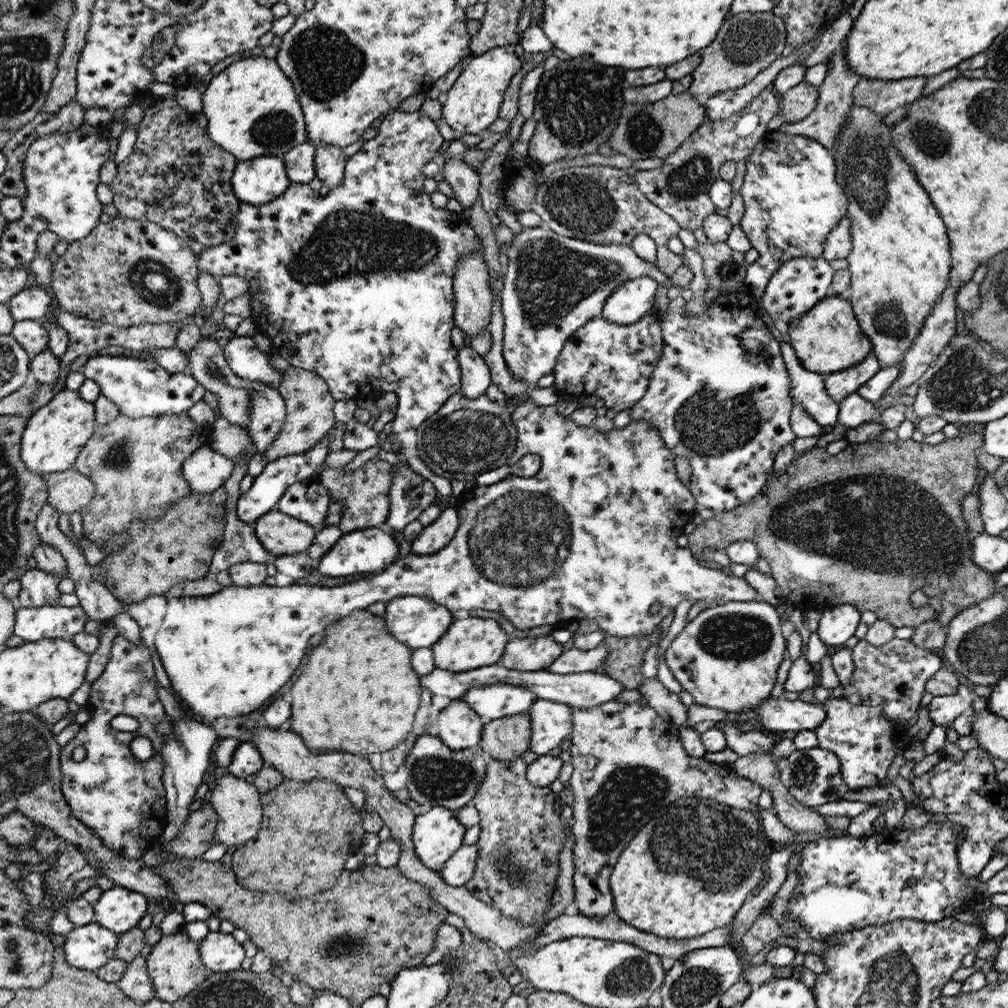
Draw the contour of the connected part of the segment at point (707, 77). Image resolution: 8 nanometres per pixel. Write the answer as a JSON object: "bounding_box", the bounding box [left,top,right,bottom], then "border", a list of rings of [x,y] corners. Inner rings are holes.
{"bounding_box":[688,11,786,98],"border":[[[774,11],[761,13],[738,13],[729,15],[718,31],[716,38],[706,48],[701,50],[700,64],[692,72],[692,84],[688,92],[697,98],[698,94],[717,95],[720,92],[740,88],[748,84],[755,76],[767,69],[782,54],[786,48],[786,25]]]}

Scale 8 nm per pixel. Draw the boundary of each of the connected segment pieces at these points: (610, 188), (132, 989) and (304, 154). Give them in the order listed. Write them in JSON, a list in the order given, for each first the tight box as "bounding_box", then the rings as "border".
[{"bounding_box":[530,166,680,246],"border":[[[586,166],[568,169],[562,174],[562,179],[552,180],[545,187],[543,194],[533,200],[530,211],[541,217],[544,223],[558,234],[587,240],[594,243],[626,243],[631,244],[638,234],[647,234],[654,240],[656,246],[667,245],[672,236],[678,236],[680,225],[660,208],[649,202],[640,192],[638,184],[626,169],[614,166]]]},{"bounding_box":[117,955,155,1004],"border":[[[138,955],[127,963],[126,971],[117,983],[135,1001],[144,1004],[153,999],[155,988],[147,971],[147,957]]]},{"bounding_box":[283,142,317,184],"border":[[[306,142],[285,153],[283,157],[291,182],[309,184],[317,178],[315,152],[315,146]]]}]

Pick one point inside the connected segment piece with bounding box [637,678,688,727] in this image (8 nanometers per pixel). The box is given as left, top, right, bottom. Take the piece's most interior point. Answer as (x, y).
(668, 705)

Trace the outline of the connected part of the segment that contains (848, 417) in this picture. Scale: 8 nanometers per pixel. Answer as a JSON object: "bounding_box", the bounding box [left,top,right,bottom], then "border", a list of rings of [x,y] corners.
{"bounding_box":[838,392,889,431],"border":[[[852,392],[840,400],[838,423],[847,428],[854,428],[866,422],[876,422],[883,425],[883,431],[889,430],[882,422],[881,410],[876,404],[862,398],[858,393]]]}

